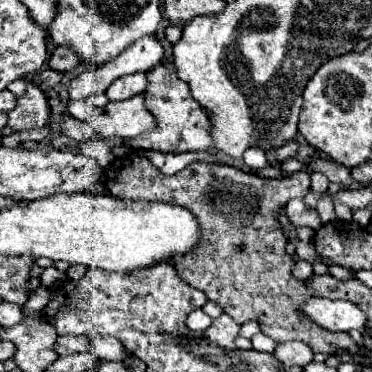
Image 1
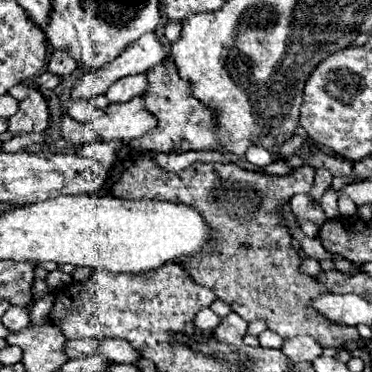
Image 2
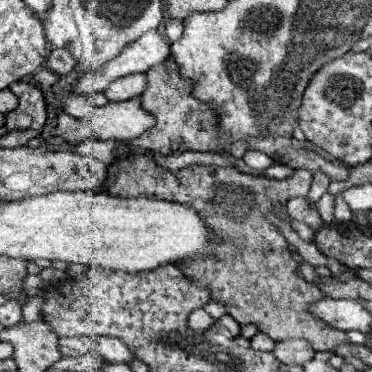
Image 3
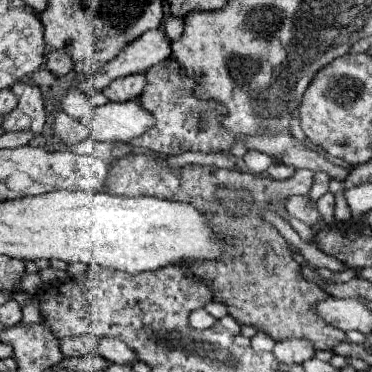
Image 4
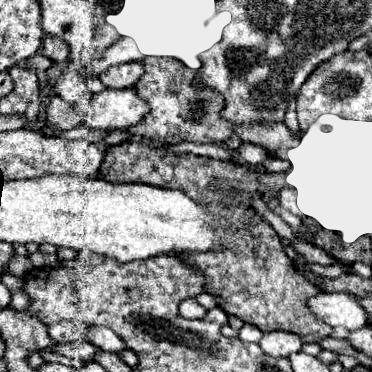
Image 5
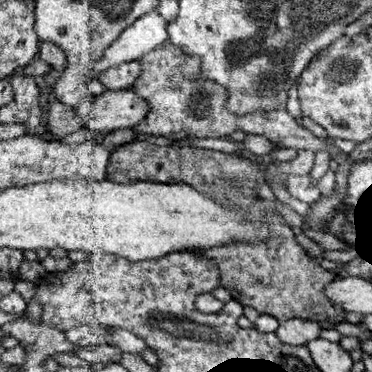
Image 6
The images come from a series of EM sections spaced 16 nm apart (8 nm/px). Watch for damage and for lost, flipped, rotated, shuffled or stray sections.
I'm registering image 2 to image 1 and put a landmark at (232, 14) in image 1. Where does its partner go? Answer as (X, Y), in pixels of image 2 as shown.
(230, 12)

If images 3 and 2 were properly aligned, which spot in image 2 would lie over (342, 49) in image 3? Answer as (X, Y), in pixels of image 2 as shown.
(341, 44)

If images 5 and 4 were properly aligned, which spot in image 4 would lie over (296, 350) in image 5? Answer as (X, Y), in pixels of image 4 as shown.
(309, 356)

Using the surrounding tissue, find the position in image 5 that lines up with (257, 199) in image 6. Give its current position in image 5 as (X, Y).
(249, 208)

